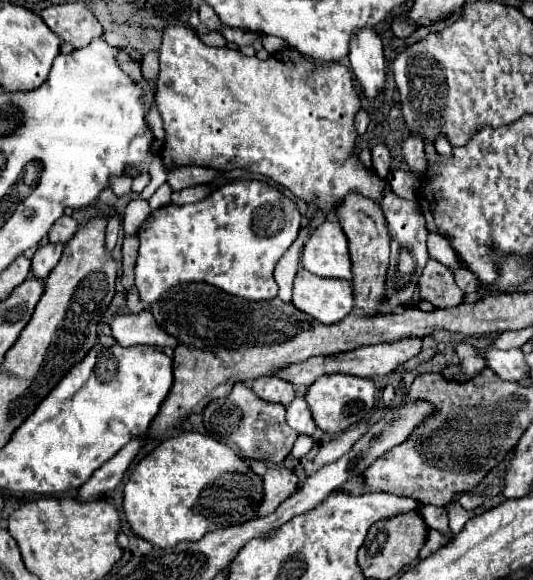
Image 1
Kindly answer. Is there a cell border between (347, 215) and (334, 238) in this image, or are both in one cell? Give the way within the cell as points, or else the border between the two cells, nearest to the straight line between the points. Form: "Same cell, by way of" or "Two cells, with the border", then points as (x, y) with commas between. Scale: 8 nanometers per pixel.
Two cells, with the border (333, 217), (333, 219), (336, 219), (341, 224), (341, 229), (343, 229), (345, 237), (348, 239), (351, 271), (353, 274), (352, 280)

